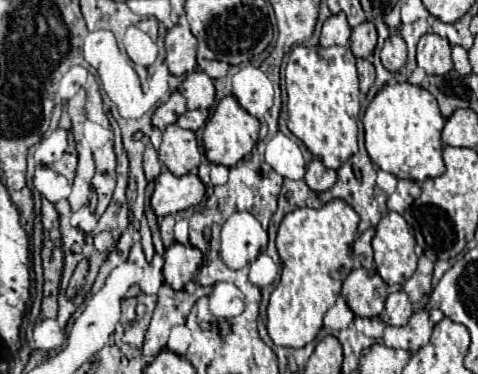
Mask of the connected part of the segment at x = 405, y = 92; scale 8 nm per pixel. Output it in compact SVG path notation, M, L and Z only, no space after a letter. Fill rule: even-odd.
M410 82L386 84L370 102L362 122L366 130L368 156L380 170L394 174L396 178L414 180L418 184L422 184L426 178L444 174L446 168L440 140L444 116L438 110L436 98L428 90L412 86Z

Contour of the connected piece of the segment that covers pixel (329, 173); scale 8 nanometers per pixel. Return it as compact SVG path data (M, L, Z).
M314 156L314 160L310 162L308 170L306 170L306 176L304 176L306 184L310 190L314 192L322 192L322 190L330 190L330 186L334 186L334 182L338 180L336 178L336 170L330 170L326 168L320 158Z

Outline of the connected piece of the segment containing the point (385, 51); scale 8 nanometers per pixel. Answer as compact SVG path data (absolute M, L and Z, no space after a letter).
M392 34L380 52L382 64L386 66L388 72L398 72L406 64L406 42L402 40L400 34Z

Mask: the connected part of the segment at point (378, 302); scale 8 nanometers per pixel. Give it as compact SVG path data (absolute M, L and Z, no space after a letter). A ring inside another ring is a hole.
M358 268L358 270L352 270L344 280L340 296L346 300L354 316L374 318L374 316L380 316L380 312L386 306L388 286L376 270ZM374 290L378 294L374 294Z

